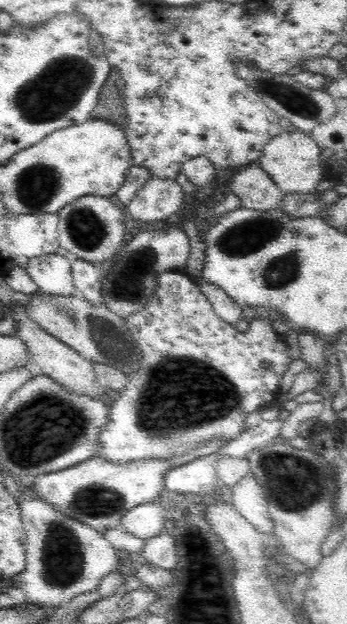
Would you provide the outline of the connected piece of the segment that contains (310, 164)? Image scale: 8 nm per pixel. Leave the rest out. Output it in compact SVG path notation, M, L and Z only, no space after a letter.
M297 128L283 130L276 138L272 138L260 159L256 161L262 169L271 177L273 182L288 194L317 194L322 198L324 192L317 191L317 186L324 180L325 170L321 163L322 152L318 144L311 138L309 133L301 132Z

